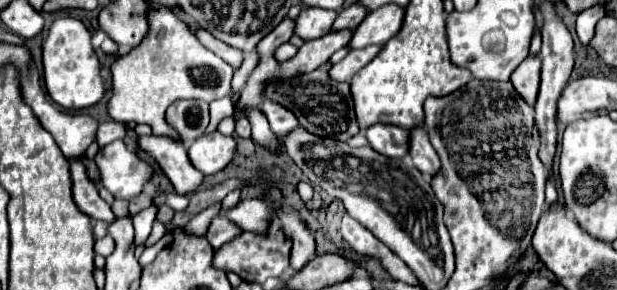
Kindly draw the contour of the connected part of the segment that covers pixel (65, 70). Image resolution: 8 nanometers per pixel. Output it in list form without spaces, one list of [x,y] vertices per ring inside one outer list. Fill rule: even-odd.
[[[70,16],[54,20],[48,30],[48,36],[42,42],[42,66],[44,66],[44,84],[50,98],[66,110],[80,110],[94,106],[104,96],[104,82],[98,74],[100,62],[90,44],[88,28]]]

